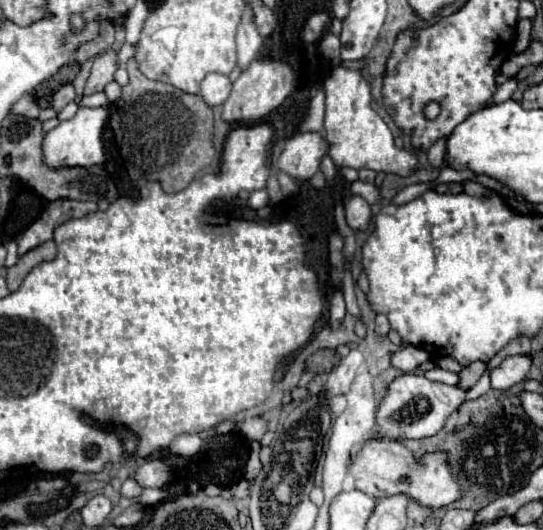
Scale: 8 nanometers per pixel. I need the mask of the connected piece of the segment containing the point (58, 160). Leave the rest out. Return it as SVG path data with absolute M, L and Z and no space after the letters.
M79 108L77 114L71 120L61 122L57 128L45 134L43 142L43 154L45 154L45 164L53 168L61 166L93 166L93 164L103 164L105 154L103 154L103 142L101 142L101 132L107 122L107 110L105 108Z

